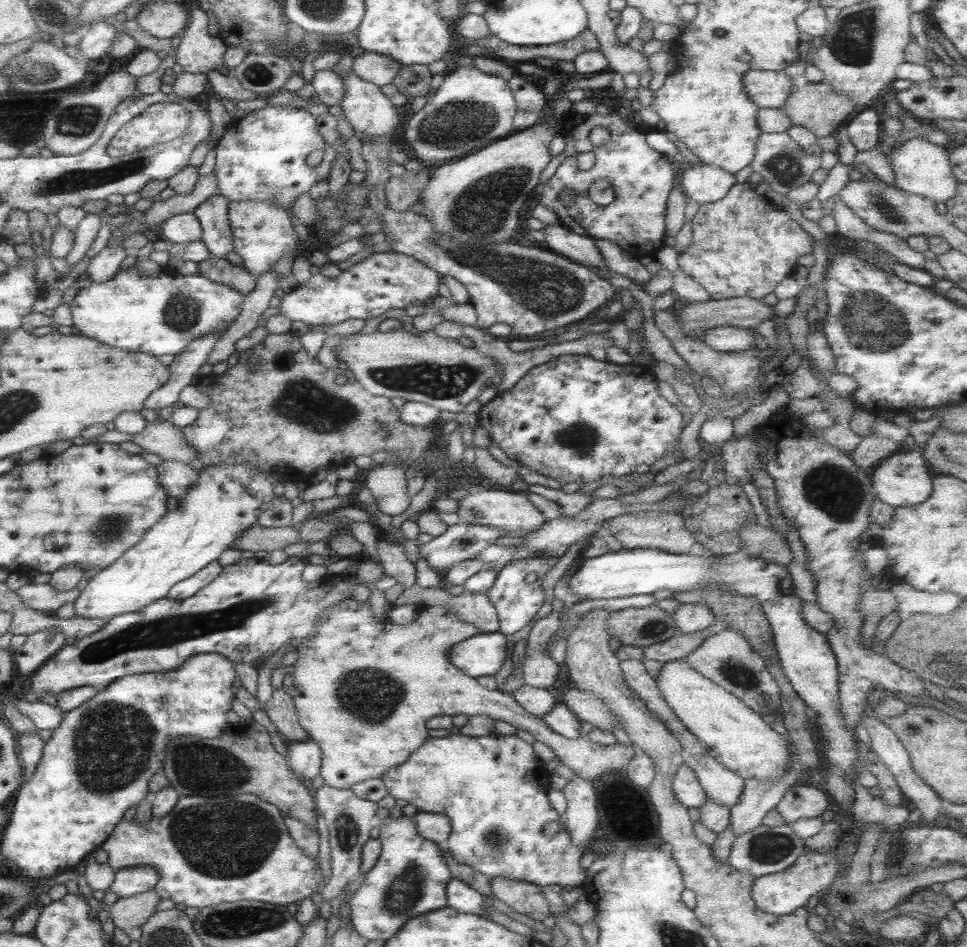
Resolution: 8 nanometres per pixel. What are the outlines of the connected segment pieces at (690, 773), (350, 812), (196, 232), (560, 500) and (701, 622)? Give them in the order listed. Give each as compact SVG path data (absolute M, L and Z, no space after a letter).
M684 764L675 772L672 786L676 798L688 808L700 808L708 800L696 773Z
M324 785L315 789L315 808L324 818L329 830L329 846L332 860L330 879L321 891L323 900L330 901L340 895L350 880L360 875L361 852L370 840L370 830L376 824L378 803L358 798L352 789Z
M193 212L178 214L165 220L157 228L157 234L165 242L175 244L195 242L201 240L201 224Z
M531 484L528 487L528 492L542 495L546 499L558 503L565 517L573 517L584 510L585 505L592 501L593 487L588 486L573 493L565 493L561 488L546 488L546 486L541 484Z
M679 604L677 610L672 614L676 629L681 635L702 633L712 627L714 623L712 611L702 604Z

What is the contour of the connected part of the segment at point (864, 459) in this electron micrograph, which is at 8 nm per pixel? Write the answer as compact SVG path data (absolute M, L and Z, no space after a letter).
M862 438L848 455L860 470L870 471L882 459L894 455L896 448L898 442L892 442L887 438Z

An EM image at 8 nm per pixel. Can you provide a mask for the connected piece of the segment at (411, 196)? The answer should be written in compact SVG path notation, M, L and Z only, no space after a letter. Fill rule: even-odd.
M427 166L418 172L406 171L400 178L391 177L385 184L387 206L395 211L408 211L416 204L429 182Z

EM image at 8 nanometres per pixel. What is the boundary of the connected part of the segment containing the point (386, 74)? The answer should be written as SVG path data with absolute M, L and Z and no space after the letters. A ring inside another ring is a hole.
M365 51L353 60L353 73L379 87L390 84L402 67L401 62L372 51Z

